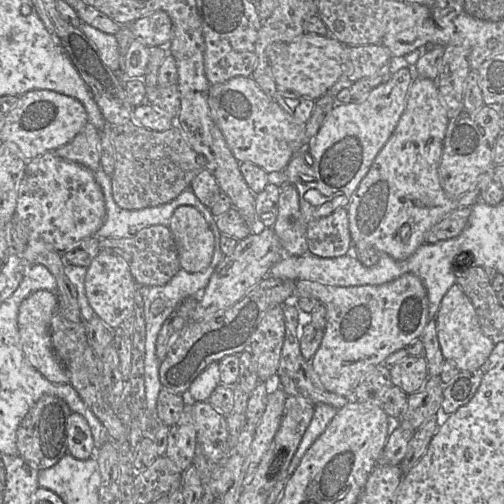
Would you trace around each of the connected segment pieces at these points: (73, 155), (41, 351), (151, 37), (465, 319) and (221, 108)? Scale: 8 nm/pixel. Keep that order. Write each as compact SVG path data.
M88 122L71 142L58 148L54 153L95 173L101 167L100 144L101 132Z
M39 290L24 299L18 312L20 343L28 363L47 378L50 383L70 383L67 370L52 347L50 322L57 310L58 299L55 292Z
M162 10L137 19L130 24L135 39L140 39L149 47L167 46L173 37L173 23Z
M457 284L452 285L441 300L436 316L436 326L445 360L453 361L459 371L480 368L496 345L483 333L472 302Z
M237 76L222 84L211 85L208 103L227 146L240 163L253 163L268 174L281 172L302 146L304 124L296 122L251 76Z

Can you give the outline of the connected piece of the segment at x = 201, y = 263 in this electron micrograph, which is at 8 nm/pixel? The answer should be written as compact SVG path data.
M192 206L178 207L168 226L176 242L182 270L199 273L208 268L214 253L214 235L201 212Z

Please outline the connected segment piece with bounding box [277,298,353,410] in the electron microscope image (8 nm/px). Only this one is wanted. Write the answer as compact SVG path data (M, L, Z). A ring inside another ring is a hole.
M289 298L286 299L285 302L286 303L282 305L282 311L285 315L285 337L277 369L277 375L280 378L281 388L288 396L303 397L312 402L314 405L326 403L332 405L337 410L341 409L353 398L329 392L324 388L319 376L312 366L311 360L305 359L301 353L298 338L298 328L299 331L303 328L303 325L300 323L300 309L298 305L294 305L293 301L289 300Z

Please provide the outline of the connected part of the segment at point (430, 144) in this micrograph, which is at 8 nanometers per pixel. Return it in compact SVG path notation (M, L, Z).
M417 76L393 133L346 207L352 251L356 247L372 246L393 259L405 260L425 243L430 229L443 217L483 200L486 189L493 182L494 167L480 175L472 188L459 197L449 196L441 186L439 164L449 121L434 80Z

